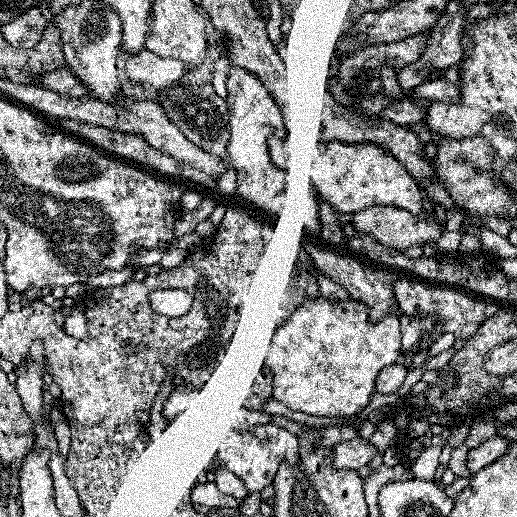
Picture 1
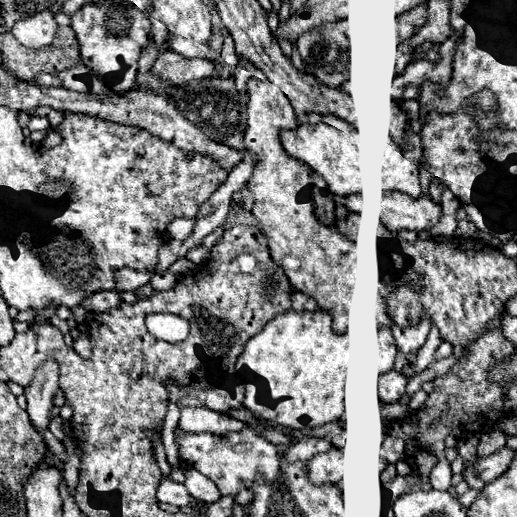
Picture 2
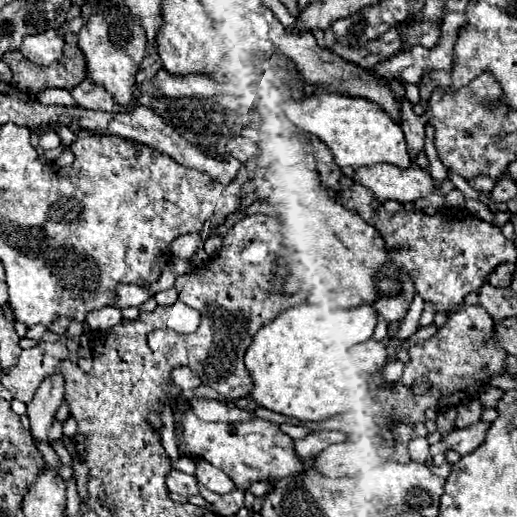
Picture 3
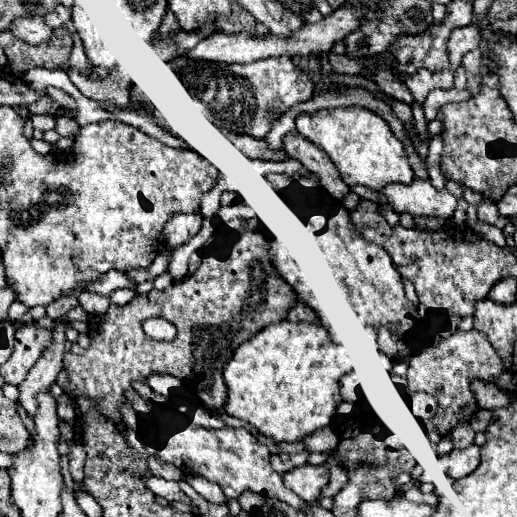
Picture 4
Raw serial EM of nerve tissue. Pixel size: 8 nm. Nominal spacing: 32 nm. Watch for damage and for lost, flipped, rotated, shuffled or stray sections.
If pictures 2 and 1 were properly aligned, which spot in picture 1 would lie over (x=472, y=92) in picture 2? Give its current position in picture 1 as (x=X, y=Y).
(x=487, y=115)

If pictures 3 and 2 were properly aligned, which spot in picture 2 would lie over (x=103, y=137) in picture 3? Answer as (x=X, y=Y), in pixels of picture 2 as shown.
(x=95, y=120)

